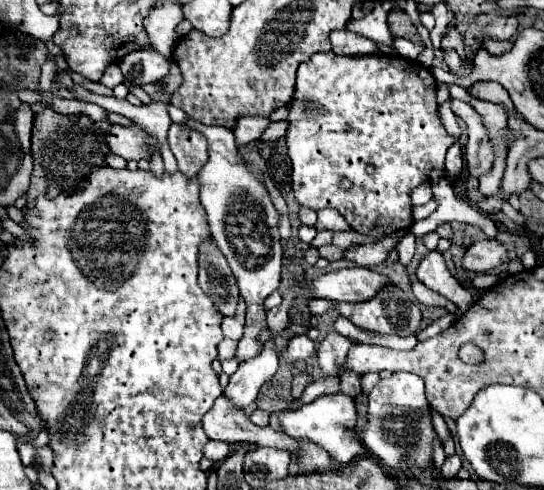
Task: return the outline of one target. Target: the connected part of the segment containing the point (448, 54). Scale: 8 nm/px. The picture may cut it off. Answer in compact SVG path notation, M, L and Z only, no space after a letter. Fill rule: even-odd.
M441 49L441 51L443 51L443 59L445 59L445 63L449 65L449 71L451 71L451 73L457 73L459 67L463 65L461 57L455 53L455 49Z

